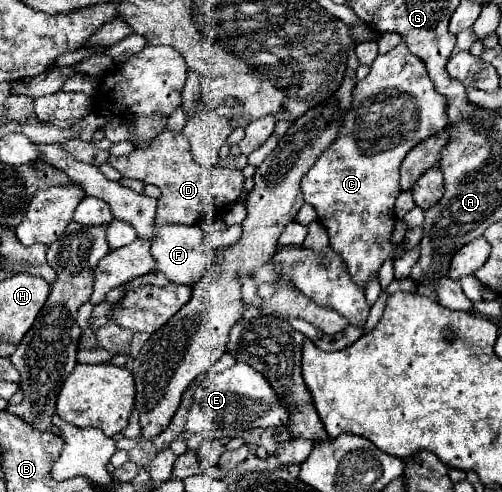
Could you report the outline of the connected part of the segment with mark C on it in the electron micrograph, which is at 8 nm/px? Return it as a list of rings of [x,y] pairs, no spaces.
[[[405,42],[395,46],[391,52],[377,56],[371,64],[371,72],[367,78],[359,80],[353,88],[353,104],[351,110],[345,114],[345,122],[339,126],[337,138],[333,144],[319,156],[319,160],[311,166],[305,174],[301,188],[305,202],[309,202],[319,216],[319,222],[329,234],[331,248],[341,252],[349,274],[361,284],[363,288],[379,276],[379,270],[385,260],[397,258],[403,252],[403,242],[391,242],[393,224],[395,224],[395,198],[399,196],[399,180],[397,180],[397,166],[403,162],[405,154],[419,144],[421,140],[439,134],[449,124],[445,114],[445,98],[435,92],[435,86],[427,74],[425,62],[413,56]]]

